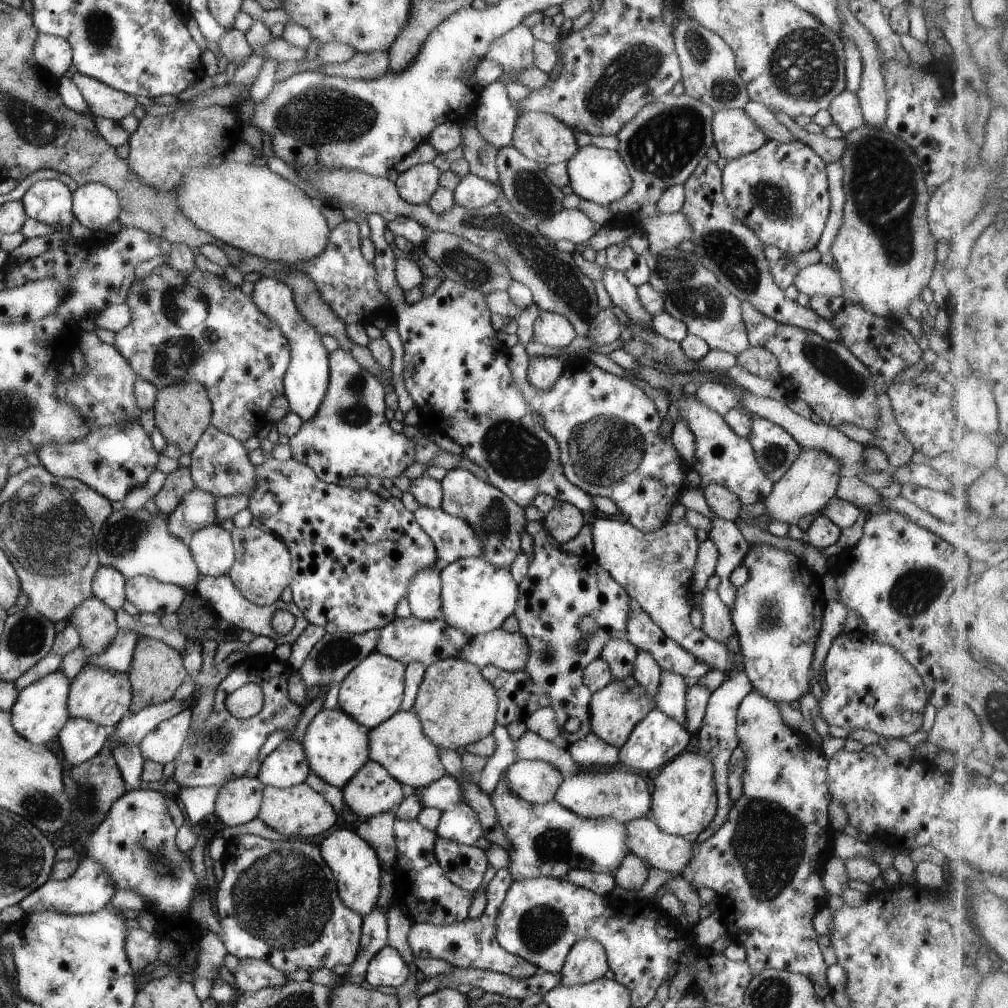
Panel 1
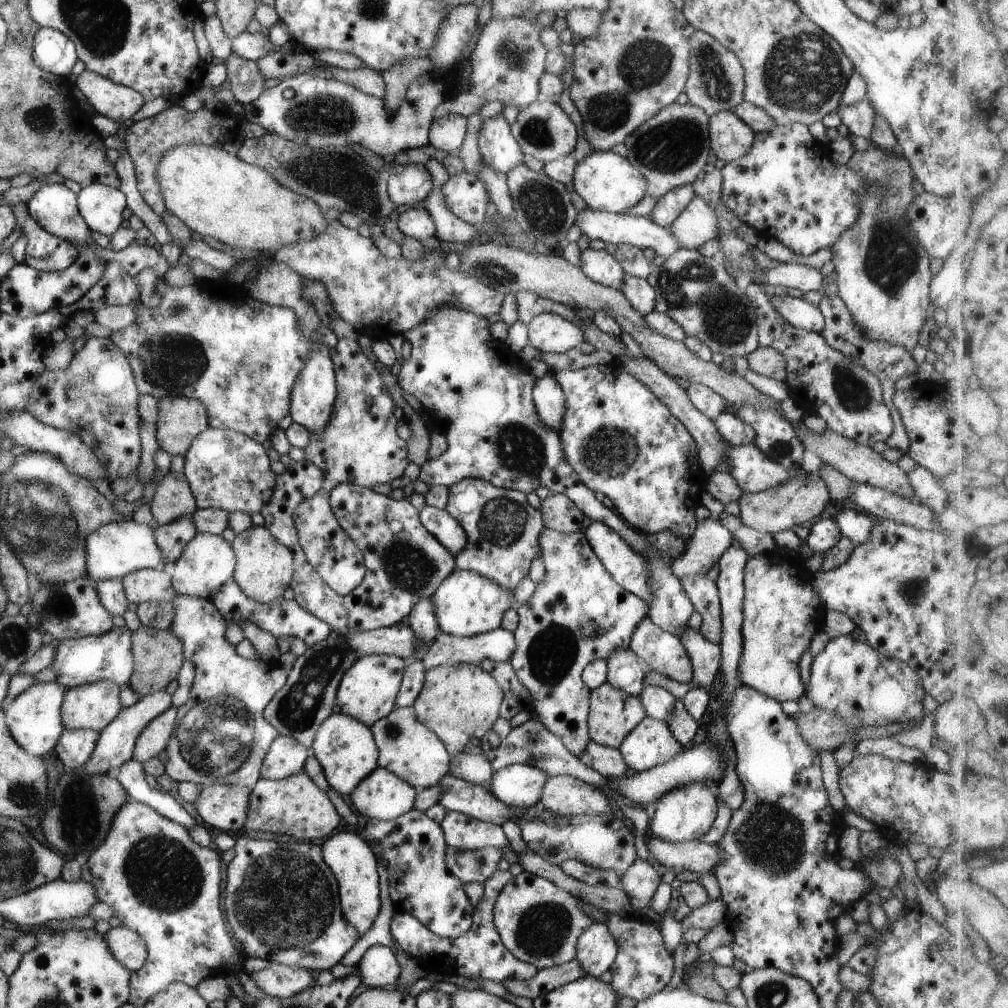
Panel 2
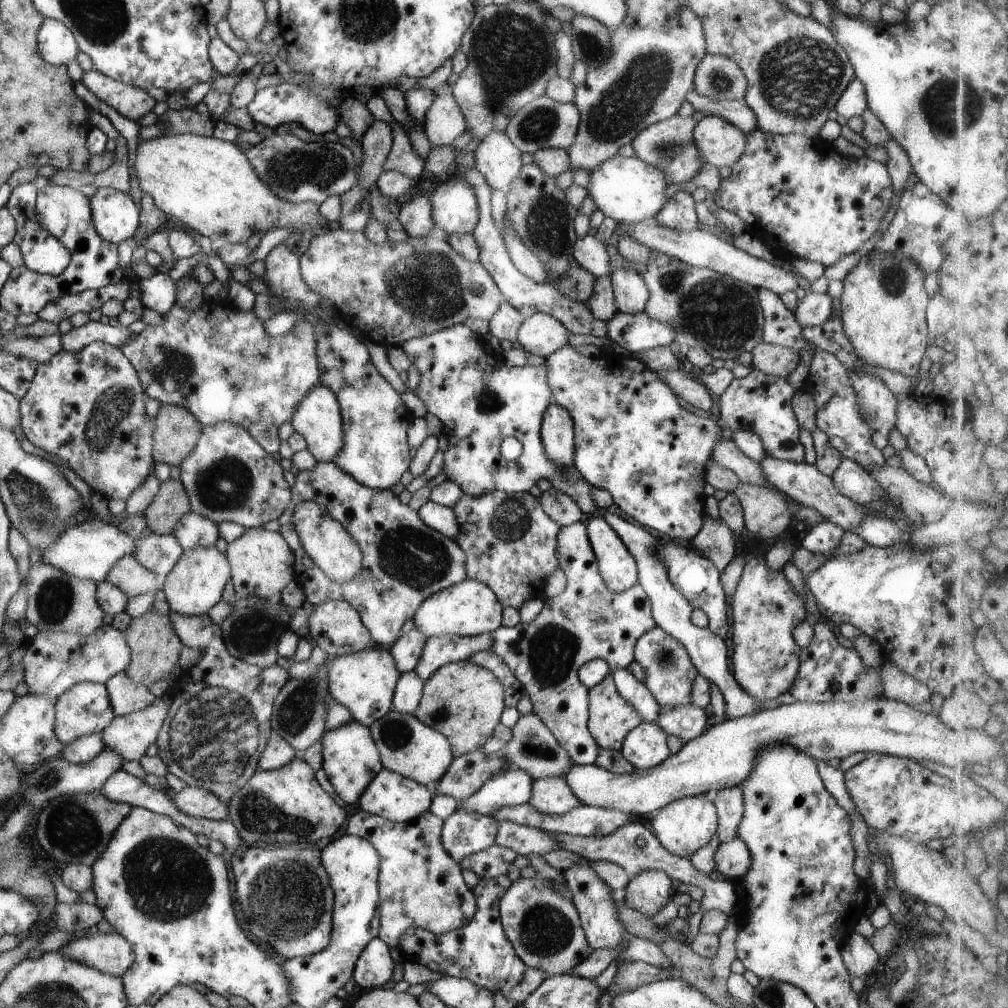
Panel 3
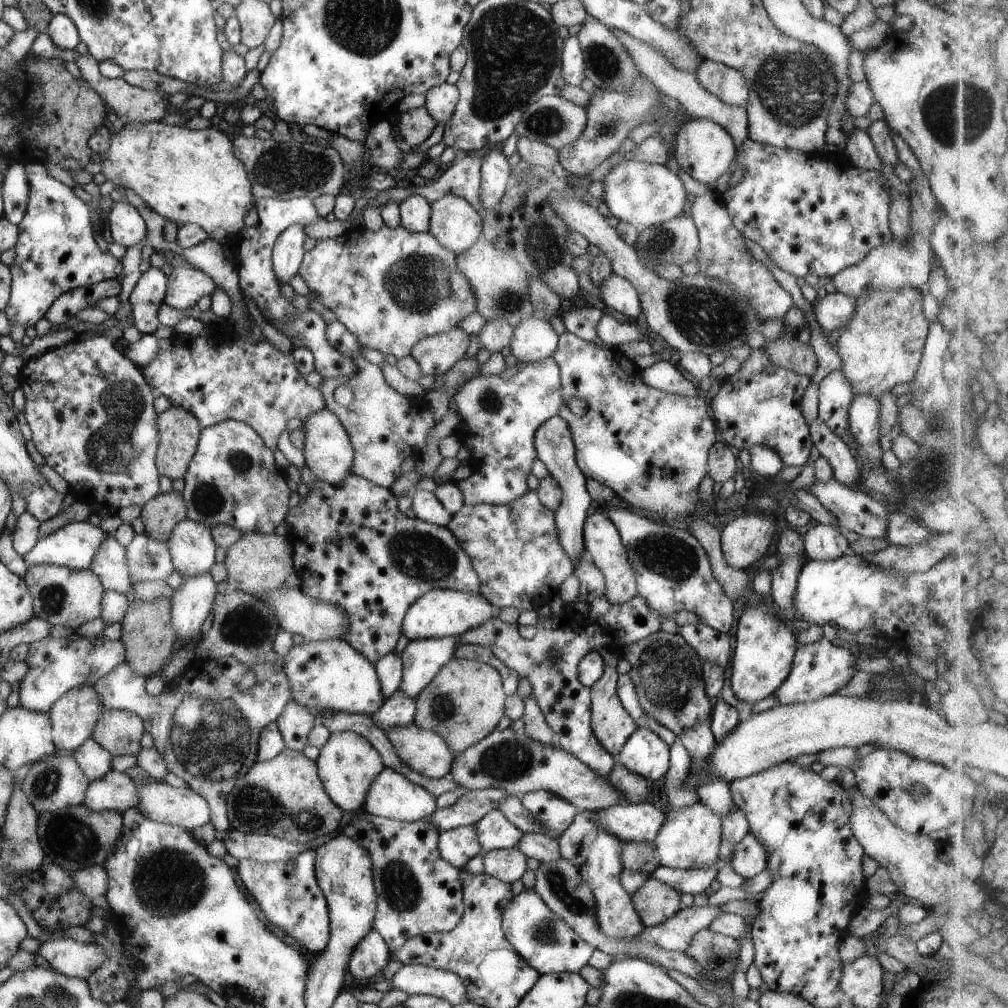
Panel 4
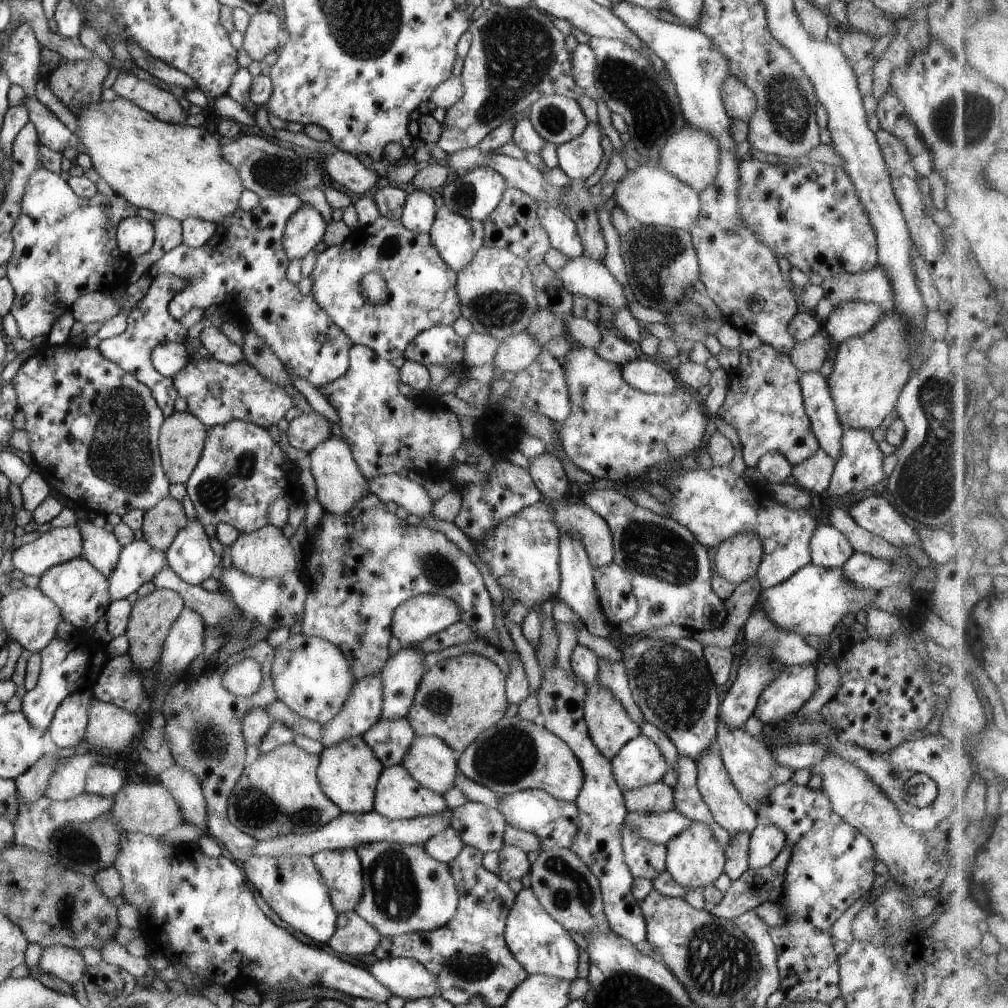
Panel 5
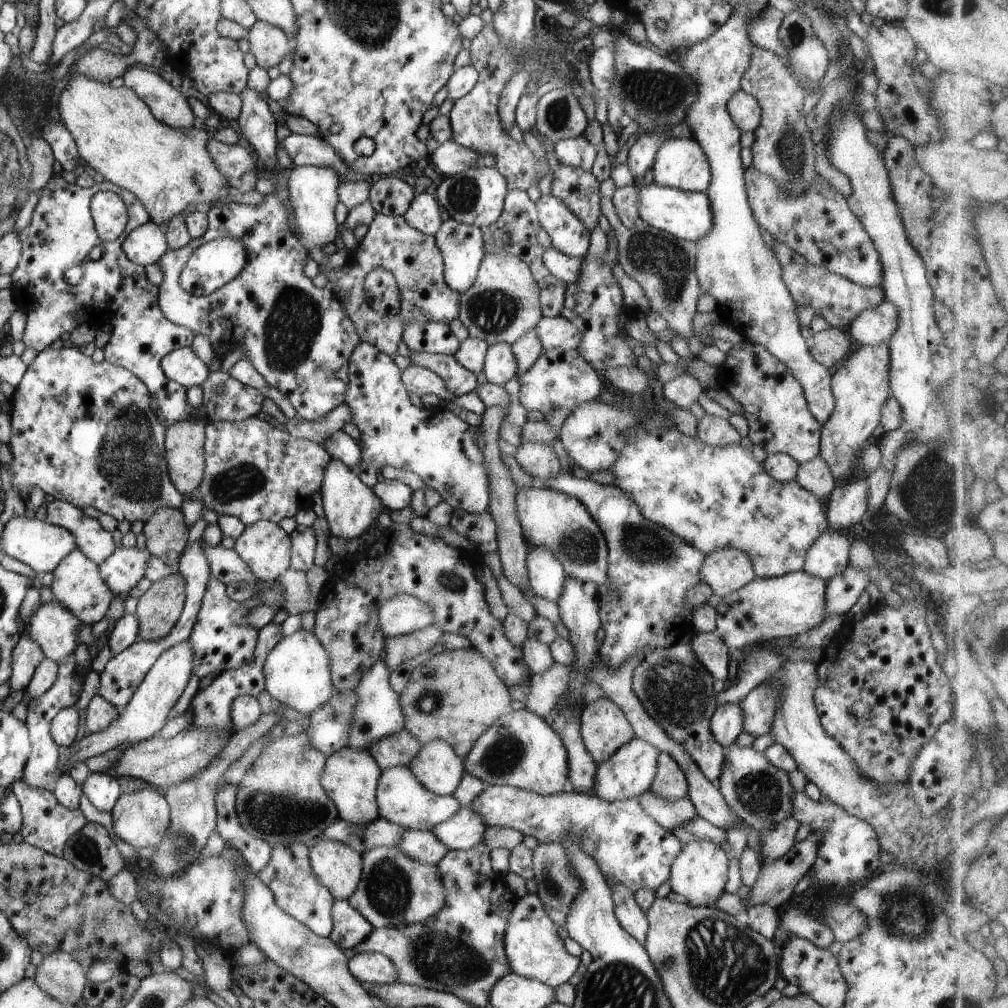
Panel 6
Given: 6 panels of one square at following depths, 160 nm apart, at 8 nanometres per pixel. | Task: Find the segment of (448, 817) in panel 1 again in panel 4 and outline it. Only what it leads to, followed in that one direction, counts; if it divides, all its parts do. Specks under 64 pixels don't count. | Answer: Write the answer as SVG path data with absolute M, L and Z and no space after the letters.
M464 825L439 832L437 845L440 856L459 869L484 853L476 825Z

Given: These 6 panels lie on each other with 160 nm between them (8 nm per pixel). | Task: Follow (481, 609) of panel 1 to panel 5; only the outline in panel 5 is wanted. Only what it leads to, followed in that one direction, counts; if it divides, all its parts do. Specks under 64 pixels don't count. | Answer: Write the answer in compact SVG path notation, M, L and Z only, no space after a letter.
M420 595L405 600L393 614L391 633L412 646L461 620L457 604L442 595Z

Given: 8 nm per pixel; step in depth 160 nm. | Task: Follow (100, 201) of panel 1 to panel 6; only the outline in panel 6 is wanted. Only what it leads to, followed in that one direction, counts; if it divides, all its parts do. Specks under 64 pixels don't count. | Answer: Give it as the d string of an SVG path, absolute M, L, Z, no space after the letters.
M151 220L137 226L123 240L124 252L139 265L154 264L168 250L165 233Z

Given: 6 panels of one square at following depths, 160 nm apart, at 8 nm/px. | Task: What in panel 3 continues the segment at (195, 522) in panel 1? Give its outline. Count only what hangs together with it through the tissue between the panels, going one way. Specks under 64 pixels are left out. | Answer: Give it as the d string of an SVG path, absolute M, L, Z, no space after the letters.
M152 533L148 537L140 537L136 546L133 557L161 578L175 567L184 552L181 542L174 533L167 535Z

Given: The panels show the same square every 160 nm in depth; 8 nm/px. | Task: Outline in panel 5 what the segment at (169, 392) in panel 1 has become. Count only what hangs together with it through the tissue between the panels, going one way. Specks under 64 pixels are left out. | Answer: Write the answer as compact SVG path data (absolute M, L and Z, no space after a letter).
M188 412L165 417L159 436L159 455L163 471L171 483L186 484L200 460L207 426Z

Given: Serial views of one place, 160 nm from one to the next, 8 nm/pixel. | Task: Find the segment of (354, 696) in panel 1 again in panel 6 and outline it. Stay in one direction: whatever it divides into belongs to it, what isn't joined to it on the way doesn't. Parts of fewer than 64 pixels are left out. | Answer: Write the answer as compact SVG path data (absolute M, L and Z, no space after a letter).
M300 629L282 637L268 653L263 664L265 691L282 706L292 707L299 713L311 715L326 704L337 690L333 687L331 658L313 632Z

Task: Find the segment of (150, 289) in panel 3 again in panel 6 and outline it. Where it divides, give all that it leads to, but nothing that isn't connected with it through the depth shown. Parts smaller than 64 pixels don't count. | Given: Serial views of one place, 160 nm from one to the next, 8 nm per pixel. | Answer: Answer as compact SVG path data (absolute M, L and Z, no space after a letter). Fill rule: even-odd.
M271 193L266 195L260 204L230 202L223 206L212 207L206 215L209 223L204 236L192 239L181 249L167 250L155 262L163 272L163 282L158 287L158 302L163 315L172 323L192 329L195 336L197 334L207 336L220 360L235 345L244 347L242 359L248 359L270 386L277 388L288 398L301 419L315 421L321 416L329 415L332 409L345 404L349 358L361 340L352 321L344 314L341 302L330 288L328 286L323 289L316 288L312 281L304 276L303 268L310 252L293 235L285 204L276 193ZM222 237L236 239L245 246L247 263L238 276L209 295L195 297L188 294L180 286L179 276L191 253L200 245Z

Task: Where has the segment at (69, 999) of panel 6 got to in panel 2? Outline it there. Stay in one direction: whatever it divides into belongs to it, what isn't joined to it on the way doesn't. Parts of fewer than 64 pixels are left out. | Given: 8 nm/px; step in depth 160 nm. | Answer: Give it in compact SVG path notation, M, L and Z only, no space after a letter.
M124 926L112 927L105 935L116 960L131 972L139 971L147 962L147 946L135 930Z

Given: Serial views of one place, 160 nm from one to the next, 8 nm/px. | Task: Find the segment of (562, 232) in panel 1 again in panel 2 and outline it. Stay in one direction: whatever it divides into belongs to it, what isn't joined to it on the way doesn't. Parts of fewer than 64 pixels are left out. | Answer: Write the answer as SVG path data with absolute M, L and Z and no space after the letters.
M586 207L578 211L573 225L580 230L582 236L591 240L602 240L605 244L631 244L641 248L652 248L658 258L667 259L681 250L680 243L671 234L669 228L655 225L648 217L635 217L626 213L611 213L608 211L595 211Z

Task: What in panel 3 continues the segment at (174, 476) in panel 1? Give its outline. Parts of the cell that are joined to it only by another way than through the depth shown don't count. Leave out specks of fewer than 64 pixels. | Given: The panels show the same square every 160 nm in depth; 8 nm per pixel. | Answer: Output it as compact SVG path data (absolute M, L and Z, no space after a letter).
M172 477L159 483L158 492L154 495L143 515L147 520L147 526L151 528L153 533L167 535L175 532L178 521L190 511L191 502L182 481L179 478Z

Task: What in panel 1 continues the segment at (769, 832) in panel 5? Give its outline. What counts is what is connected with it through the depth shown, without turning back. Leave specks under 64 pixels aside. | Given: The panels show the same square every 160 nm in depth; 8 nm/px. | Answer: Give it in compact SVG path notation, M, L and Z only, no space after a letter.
M650 817L626 823L625 831L629 852L644 860L651 868L680 874L691 863L693 842L662 832Z

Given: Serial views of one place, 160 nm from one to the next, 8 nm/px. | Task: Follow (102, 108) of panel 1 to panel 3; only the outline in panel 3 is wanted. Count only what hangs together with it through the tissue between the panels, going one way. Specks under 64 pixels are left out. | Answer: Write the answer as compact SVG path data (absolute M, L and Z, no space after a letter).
M94 68L83 74L81 82L98 100L134 122L139 122L138 118L152 111L156 104L144 89L114 80Z

